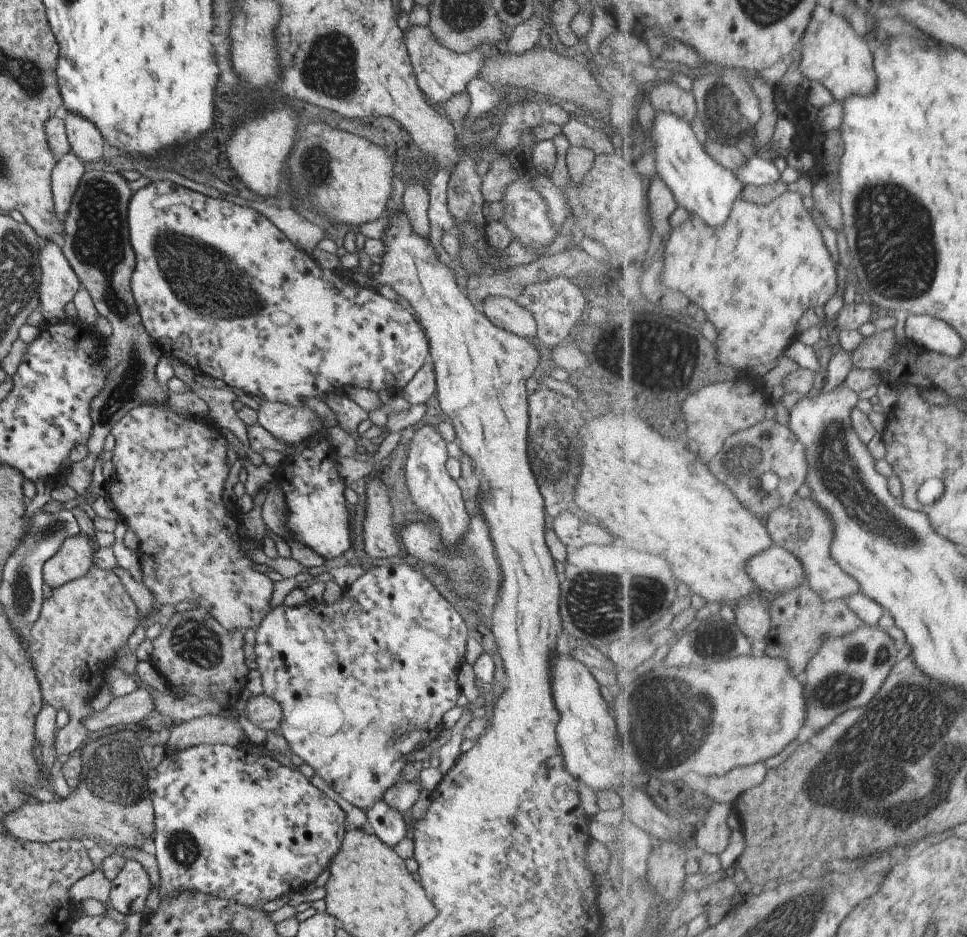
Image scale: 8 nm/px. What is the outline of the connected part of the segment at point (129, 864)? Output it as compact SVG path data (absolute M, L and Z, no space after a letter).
M126 859L117 876L110 880L110 905L124 915L143 909L149 890L149 877L143 866L134 859Z

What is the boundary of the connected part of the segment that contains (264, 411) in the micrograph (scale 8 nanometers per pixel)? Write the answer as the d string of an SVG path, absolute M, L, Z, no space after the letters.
M262 402L256 420L269 434L286 443L299 443L310 433L324 431L321 418L308 407Z

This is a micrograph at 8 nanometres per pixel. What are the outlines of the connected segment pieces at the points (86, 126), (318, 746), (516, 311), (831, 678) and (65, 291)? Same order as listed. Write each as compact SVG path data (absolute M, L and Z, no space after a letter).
M71 112L65 117L64 129L70 151L79 161L93 164L101 158L103 136L93 122Z
M389 564L389 566L364 566L365 574L341 594L338 602L327 605L325 602L309 601L298 607L279 605L271 609L260 621L255 634L254 654L263 687L263 695L276 700L282 710L282 721L278 728L293 754L299 756L306 764L331 784L333 790L343 800L361 810L366 810L375 801L382 798L389 785L400 779L401 769L406 764L401 759L403 754L416 750L417 745L425 745L435 739L443 729L441 716L449 708L455 706L455 700L460 695L457 684L459 665L464 661L466 649L467 627L461 616L453 609L429 580L418 570L419 565L410 567L407 564Z
M488 296L481 301L480 306L485 318L496 327L519 338L535 336L536 324L533 317L515 301L505 297Z
M865 625L847 636L836 639L824 637L821 650L809 661L803 677L808 697L806 726L811 726L815 733L833 724L833 720L839 719L845 712L849 712L849 709L861 708L869 704L869 701L879 692L893 667L897 664L897 651L897 646L895 646L891 636L877 626Z
M44 240L44 245L38 251L38 263L38 295L43 323L64 320L63 306L75 296L79 288L78 278L63 256L62 250L51 241Z

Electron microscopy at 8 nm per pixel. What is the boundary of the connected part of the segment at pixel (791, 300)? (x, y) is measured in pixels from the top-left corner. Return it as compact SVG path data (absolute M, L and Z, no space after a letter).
M785 191L764 205L745 200L741 196L732 210L733 220L729 220L727 228L711 226L695 213L689 213L689 220L683 226L673 229L671 244L668 242L663 252L662 283L675 291L681 290L691 302L699 304L707 312L719 334L715 342L719 350L719 362L742 374L746 369L753 370L763 364L771 364L783 355L785 349L797 340L797 324L801 316L809 308L823 306L837 292L839 276L838 266L831 260L821 230L805 208L801 194Z

